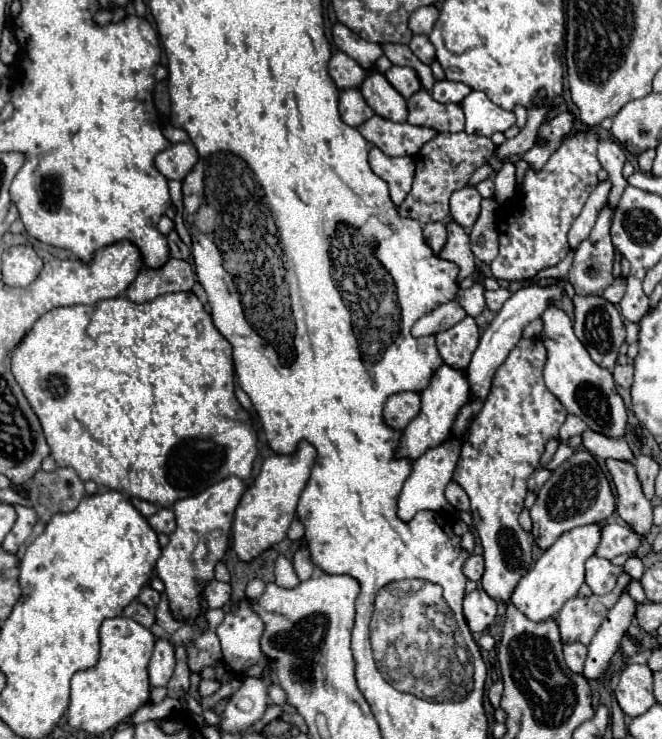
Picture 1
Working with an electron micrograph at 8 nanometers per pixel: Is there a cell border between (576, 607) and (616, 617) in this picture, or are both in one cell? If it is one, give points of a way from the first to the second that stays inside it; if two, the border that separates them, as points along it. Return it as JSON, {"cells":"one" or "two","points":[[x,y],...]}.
{"cells":"two","points":[[588,646],[593,636],[599,631],[607,612],[617,604],[621,594],[627,591]]}

